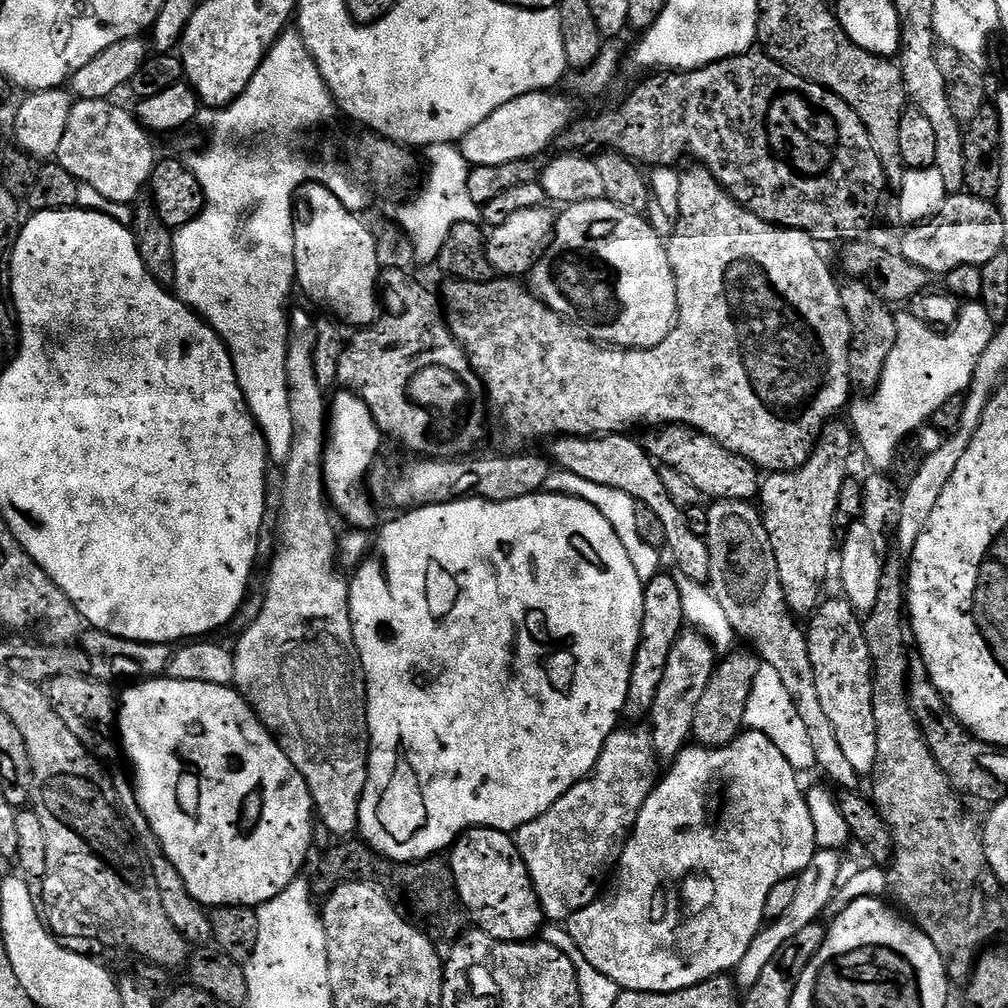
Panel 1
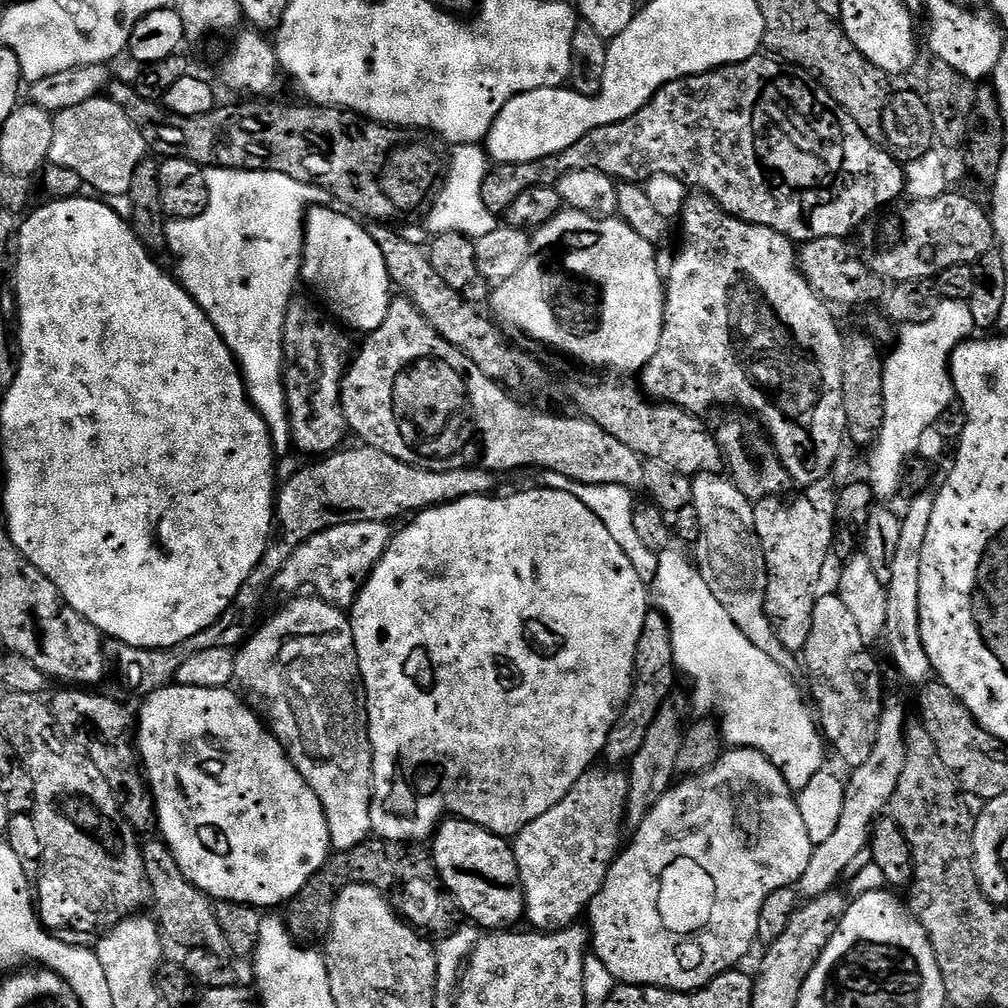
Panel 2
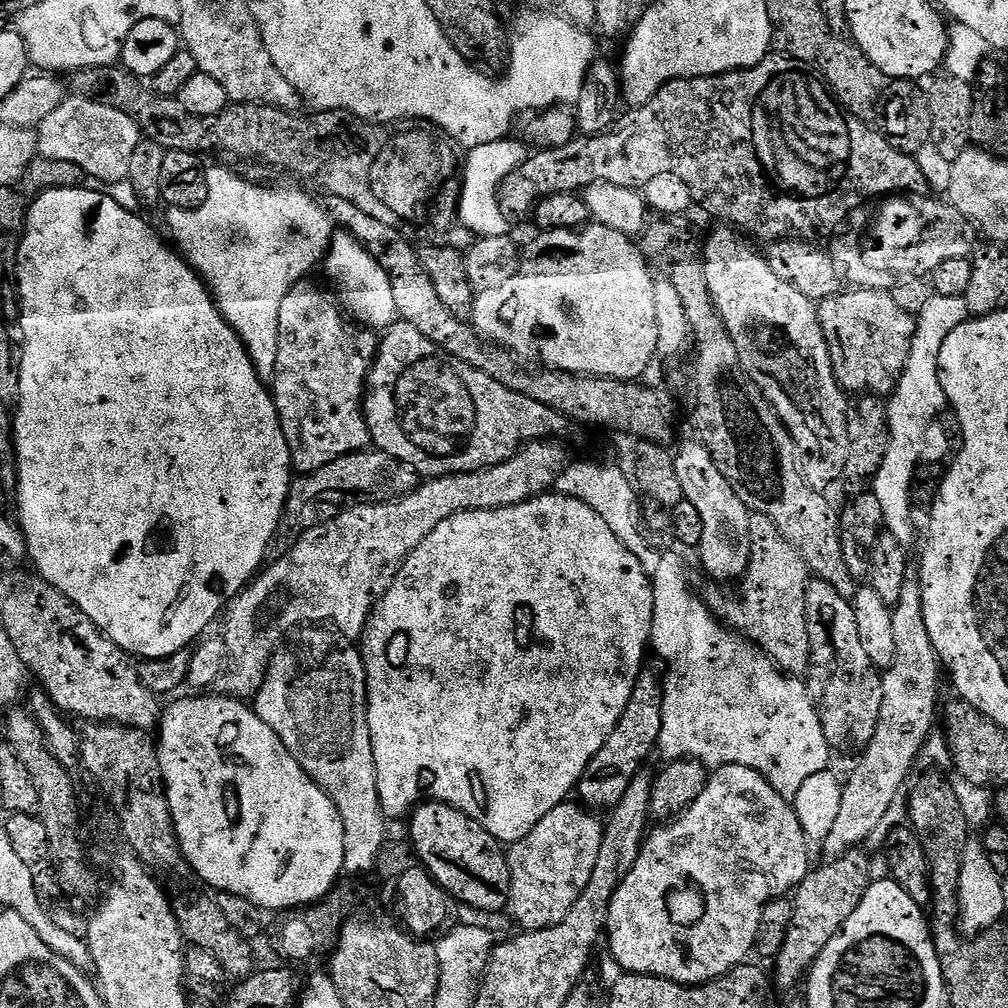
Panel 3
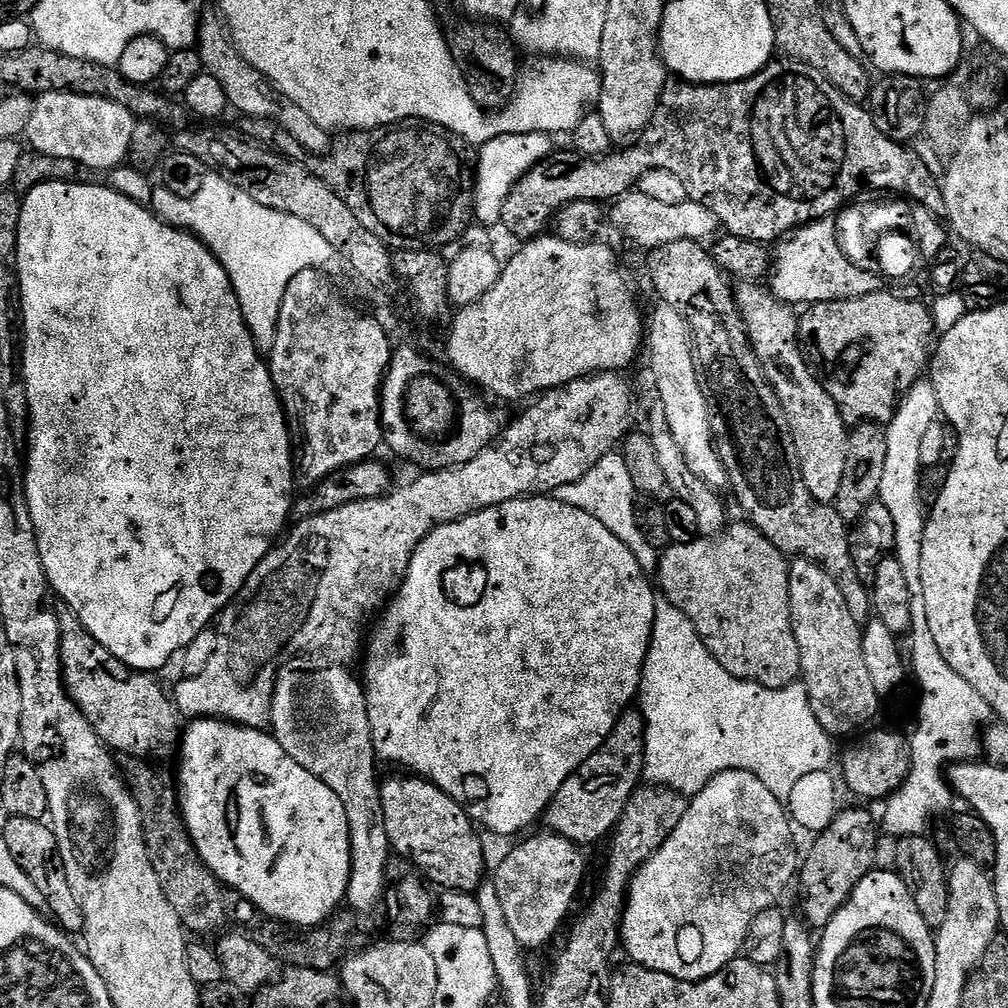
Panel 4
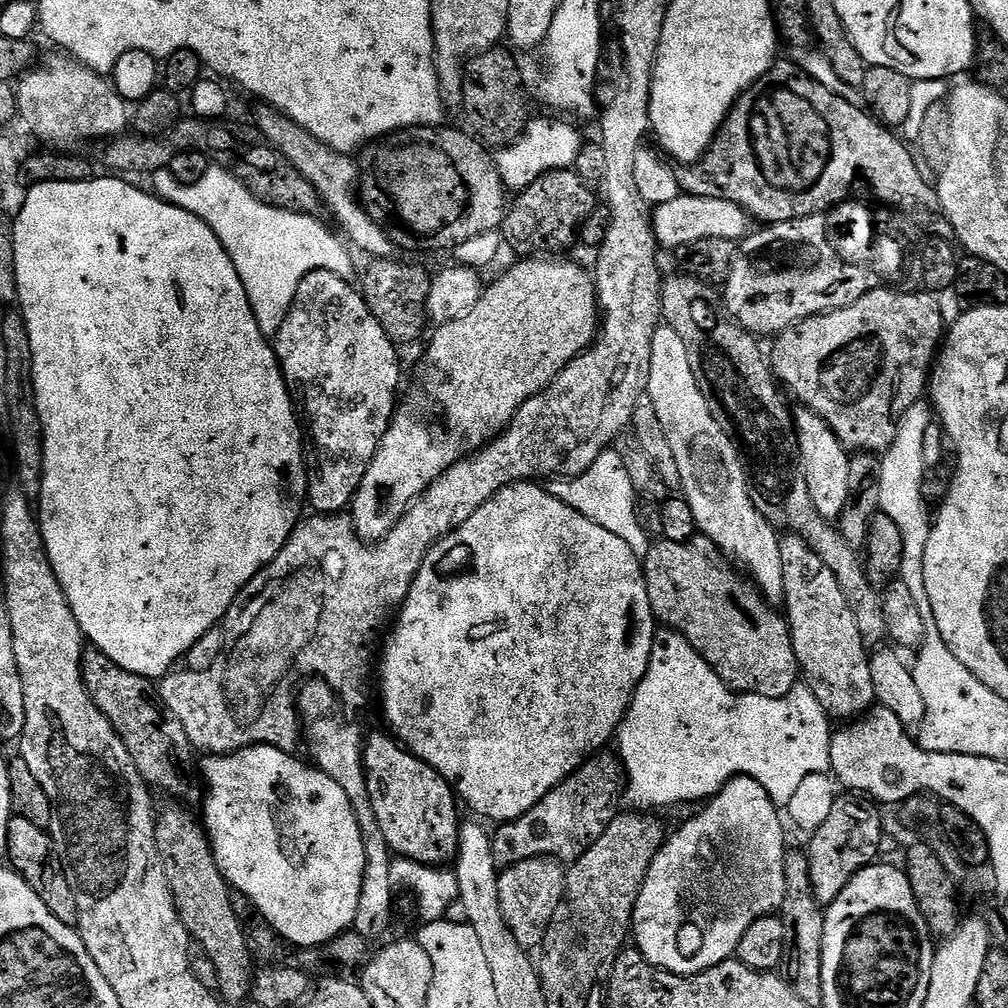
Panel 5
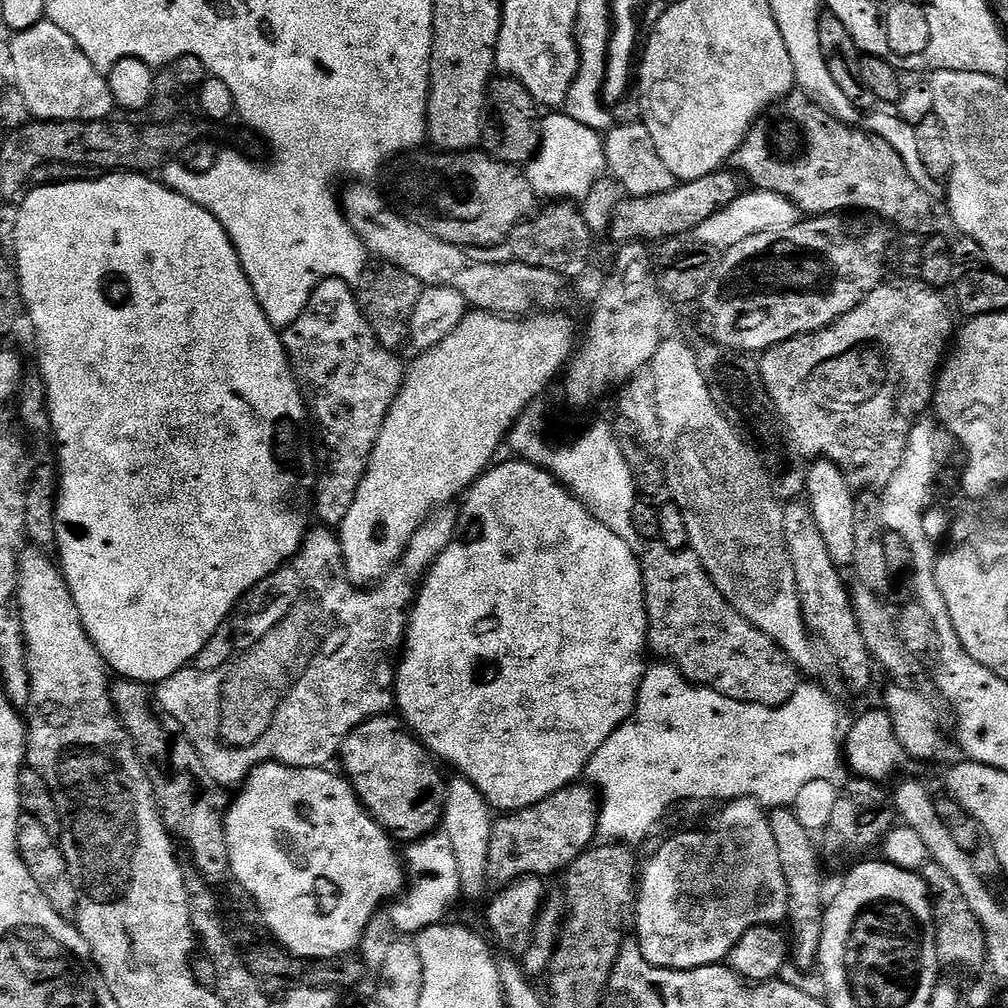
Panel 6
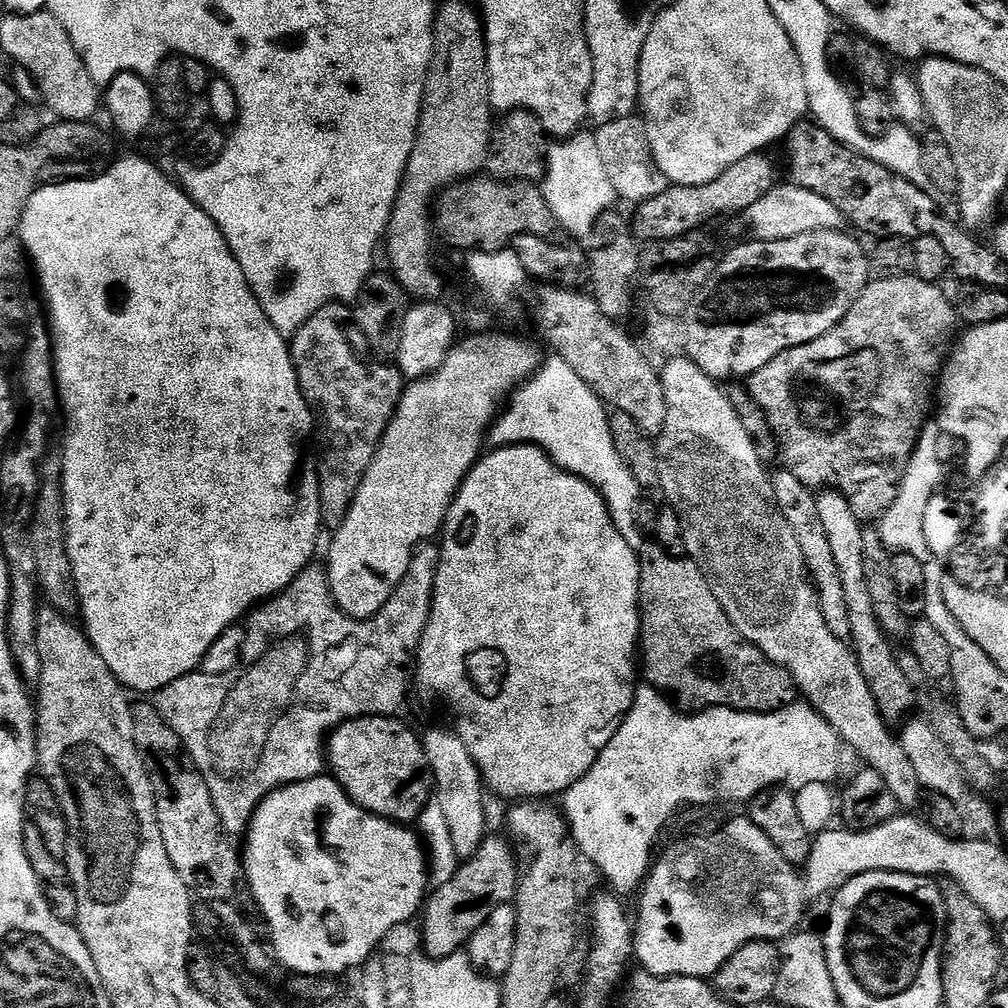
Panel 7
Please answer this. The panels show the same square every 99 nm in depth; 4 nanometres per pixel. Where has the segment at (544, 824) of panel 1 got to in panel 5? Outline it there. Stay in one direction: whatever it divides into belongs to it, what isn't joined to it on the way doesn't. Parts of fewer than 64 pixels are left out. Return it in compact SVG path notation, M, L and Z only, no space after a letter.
M546 856L530 858L526 862L518 862L500 872L498 898L502 902L502 914L506 918L506 926L510 926L510 934L514 934L514 938L518 938L518 942L524 948L539 949L541 942L544 941L544 935L550 926L550 918L554 918L554 910L558 910L558 902L562 902L564 897L565 875L565 865L561 861Z

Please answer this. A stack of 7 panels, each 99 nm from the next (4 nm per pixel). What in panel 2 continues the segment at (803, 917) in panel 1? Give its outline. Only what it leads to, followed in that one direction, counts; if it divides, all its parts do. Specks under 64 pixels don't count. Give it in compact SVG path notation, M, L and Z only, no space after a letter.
M892 698L885 699L874 742L874 754L870 754L870 758L866 758L862 766L851 769L852 777L847 777L844 786L842 818L834 834L830 834L826 842L813 847L810 866L806 866L806 874L802 874L798 885L801 897L811 898L823 892L833 891L841 883L841 876L849 861L852 861L860 850L869 847L873 823L891 805L898 778L902 778L902 766L906 766L905 733L909 723L910 717L904 709L903 702Z

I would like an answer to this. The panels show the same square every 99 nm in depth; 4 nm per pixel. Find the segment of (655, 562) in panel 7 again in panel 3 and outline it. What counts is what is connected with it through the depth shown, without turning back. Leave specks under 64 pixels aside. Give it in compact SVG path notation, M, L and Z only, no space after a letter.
M757 512L748 517L748 541L750 558L738 584L740 596L712 592L706 596L706 603L713 616L755 644L781 672L803 677L812 653L804 598L810 579L808 564L800 556L800 548L787 540L770 518Z

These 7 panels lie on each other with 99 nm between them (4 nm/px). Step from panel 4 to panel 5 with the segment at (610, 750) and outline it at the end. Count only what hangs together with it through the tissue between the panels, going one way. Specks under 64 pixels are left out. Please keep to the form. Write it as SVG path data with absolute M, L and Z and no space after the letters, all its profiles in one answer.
M601 751L585 760L584 765L574 770L546 798L542 798L526 814L517 820L501 823L497 832L491 833L494 862L497 869L503 870L518 862L526 862L530 858L546 856L561 862L576 860L610 826L610 822L618 814L616 803L622 800L626 792L626 773L624 763L619 755Z

